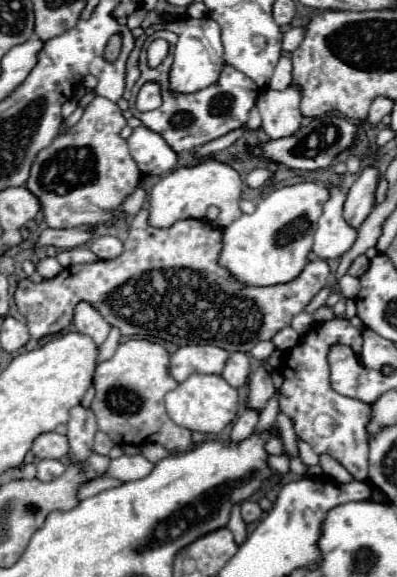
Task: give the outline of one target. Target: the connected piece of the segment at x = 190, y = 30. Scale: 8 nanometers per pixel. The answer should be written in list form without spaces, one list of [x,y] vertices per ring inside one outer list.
[[[189,16],[185,18],[177,18],[173,22],[165,22],[165,24],[159,24],[159,26],[151,26],[149,28],[149,34],[153,34],[155,30],[171,30],[179,36],[179,42],[175,46],[175,62],[171,66],[171,90],[173,92],[181,92],[181,94],[189,94],[189,92],[197,92],[201,88],[207,88],[211,86],[225,62],[223,62],[223,44],[221,44],[221,30],[219,30],[219,24],[211,18],[199,18],[199,20],[193,20]]]

